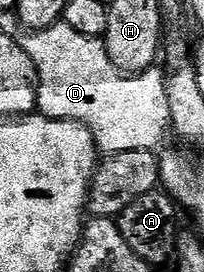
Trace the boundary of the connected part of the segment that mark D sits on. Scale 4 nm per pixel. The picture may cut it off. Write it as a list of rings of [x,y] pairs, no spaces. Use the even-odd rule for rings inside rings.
[[[61,21],[39,31],[26,31],[20,42],[24,53],[32,57],[38,71],[37,110],[50,119],[71,119],[92,133],[94,145],[103,156],[128,153],[132,149],[154,151],[157,143],[171,130],[166,75],[161,70],[141,71],[138,75],[123,75],[112,65],[102,39],[89,39],[76,33],[72,25]]]

